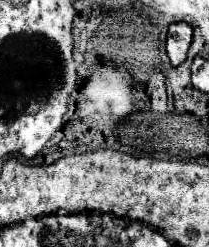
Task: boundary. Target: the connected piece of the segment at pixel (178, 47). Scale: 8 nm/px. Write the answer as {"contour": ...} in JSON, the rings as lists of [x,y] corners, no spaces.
{"contour":[[[178,23],[178,25],[180,25],[180,33],[176,33],[178,29],[172,29],[174,33],[168,35],[168,45],[166,45],[166,51],[168,51],[172,65],[184,63],[186,53],[192,43],[192,25],[188,25],[188,23]]]}

